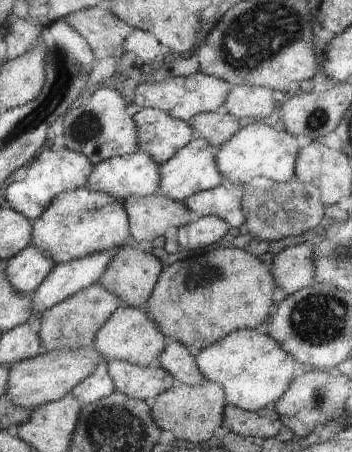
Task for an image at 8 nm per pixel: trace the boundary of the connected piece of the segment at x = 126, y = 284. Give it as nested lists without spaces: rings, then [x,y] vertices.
[[[138,245],[124,246],[123,250],[119,250],[117,258],[111,260],[111,266],[107,268],[99,283],[109,288],[111,292],[117,293],[127,306],[144,309],[154,295],[164,270],[162,261],[152,253],[141,252]]]

